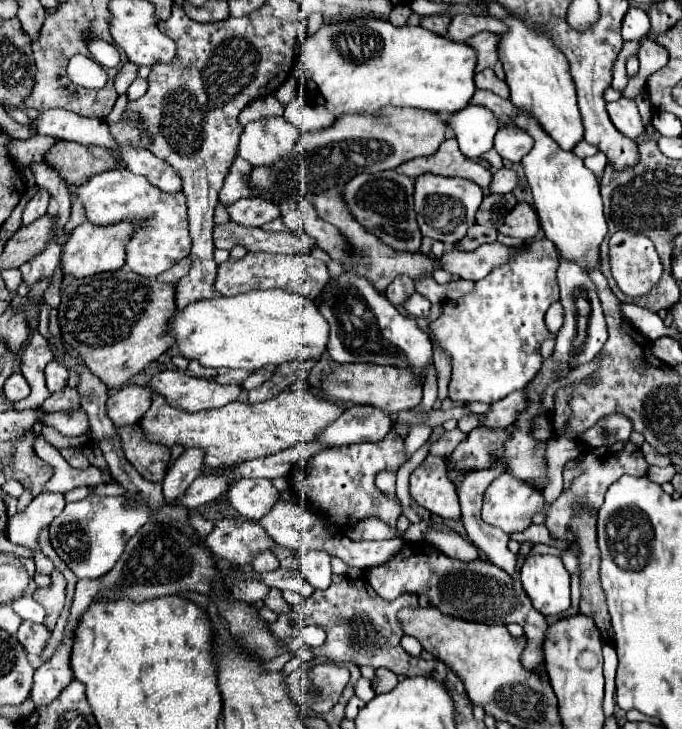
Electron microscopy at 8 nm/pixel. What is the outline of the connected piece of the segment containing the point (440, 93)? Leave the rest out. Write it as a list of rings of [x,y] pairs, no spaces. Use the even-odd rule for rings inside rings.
[[[354,18],[336,24],[322,24],[320,30],[312,36],[302,38],[300,52],[296,58],[294,78],[307,78],[306,87],[316,86],[313,94],[315,104],[323,105],[334,118],[344,114],[374,114],[378,116],[382,108],[388,104],[404,108],[422,108],[432,110],[438,114],[454,114],[462,110],[476,86],[474,86],[474,66],[476,66],[476,52],[466,46],[452,42],[444,36],[438,36],[422,26],[392,26],[390,20],[382,18]]]

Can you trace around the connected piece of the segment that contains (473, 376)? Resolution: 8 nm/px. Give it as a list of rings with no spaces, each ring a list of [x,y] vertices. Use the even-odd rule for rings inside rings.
[[[548,238],[534,240],[526,246],[518,246],[520,250],[510,256],[510,260],[498,268],[494,268],[486,278],[474,284],[474,290],[458,300],[446,300],[442,304],[440,318],[430,322],[430,336],[436,346],[448,354],[452,364],[452,380],[448,386],[448,396],[454,402],[483,402],[492,404],[506,398],[510,392],[524,388],[530,384],[538,370],[542,368],[540,344],[546,338],[554,338],[552,332],[546,330],[544,314],[552,302],[558,300],[558,284],[556,284],[556,266],[558,266],[558,250],[554,242]]]

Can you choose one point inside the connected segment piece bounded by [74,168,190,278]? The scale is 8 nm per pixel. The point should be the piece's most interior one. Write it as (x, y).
(161, 239)

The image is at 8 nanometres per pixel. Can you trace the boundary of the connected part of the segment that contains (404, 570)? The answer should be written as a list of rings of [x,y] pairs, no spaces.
[[[406,542],[406,546],[402,546],[402,550],[394,556],[394,560],[386,562],[386,566],[374,566],[366,570],[366,580],[386,600],[394,600],[398,594],[404,592],[428,594],[430,604],[434,604],[440,612],[448,616],[482,624],[510,624],[510,622],[520,624],[526,634],[522,666],[548,680],[544,668],[544,642],[546,642],[548,620],[546,616],[538,614],[538,610],[534,610],[528,594],[520,584],[520,578],[508,576],[492,562],[482,558],[474,562],[450,560],[448,556],[444,556],[440,550],[436,550],[426,542]]]

